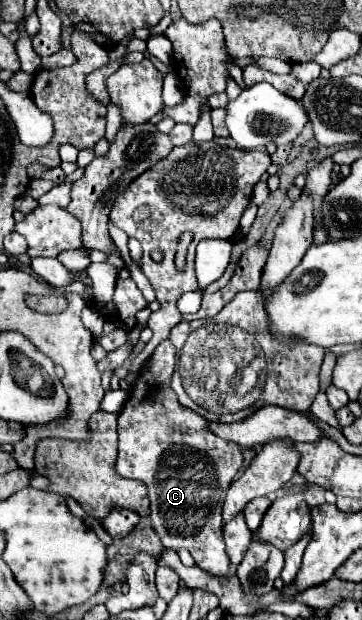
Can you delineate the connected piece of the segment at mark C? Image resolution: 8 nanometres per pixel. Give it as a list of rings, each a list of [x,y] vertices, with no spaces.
[[[169,340],[161,342],[155,354],[149,358],[147,368],[141,372],[131,398],[123,406],[119,414],[119,456],[117,456],[117,472],[123,478],[135,478],[145,482],[151,498],[151,524],[159,534],[161,542],[169,550],[187,548],[195,558],[197,566],[215,574],[229,574],[229,560],[225,554],[225,542],[221,534],[221,506],[223,498],[233,482],[233,476],[239,472],[243,458],[241,450],[235,442],[221,440],[207,430],[207,420],[193,410],[183,408],[177,402],[175,392],[171,390],[171,376],[175,370],[175,346]]]

